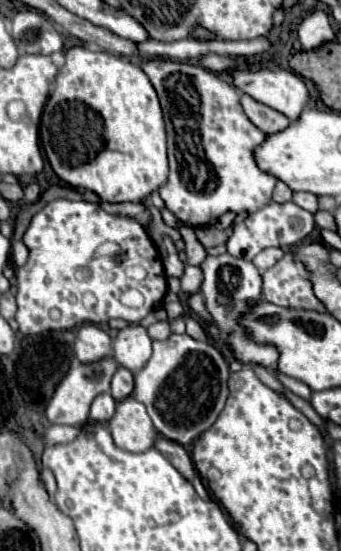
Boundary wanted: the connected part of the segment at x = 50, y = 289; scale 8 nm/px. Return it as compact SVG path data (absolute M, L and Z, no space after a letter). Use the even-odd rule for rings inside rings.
M52 200L48 202L30 222L24 244L30 250L28 262L16 270L18 292L16 292L16 322L18 330L26 336L50 332L50 330L72 330L82 324L106 324L112 318L128 322L142 320L148 312L162 306L168 292L166 274L162 268L160 254L150 240L148 232L130 218L112 216L98 204L86 200ZM138 292L140 300L124 300L124 294Z

